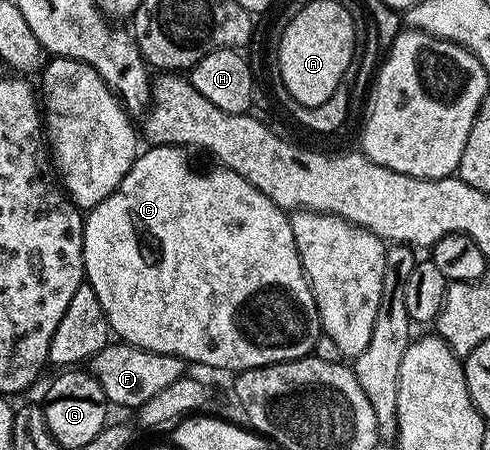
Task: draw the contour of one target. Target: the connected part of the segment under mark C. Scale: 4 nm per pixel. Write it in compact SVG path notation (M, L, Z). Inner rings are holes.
M159 144L149 146L138 155L134 160L129 173L123 178L120 186L114 190L107 198L103 198L103 202L99 202L94 208L88 209L85 221L85 241L83 242L83 258L85 259L85 280L95 290L95 298L99 298L99 306L103 306L103 314L107 318L112 335L118 341L126 344L133 344L137 348L143 350L151 350L159 354L175 354L190 365L202 364L205 368L226 368L230 374L242 372L245 368L258 368L259 366L267 366L268 364L281 364L285 360L300 360L303 356L312 353L315 346L316 338L322 333L321 320L317 317L317 307L313 301L313 292L309 288L309 279L305 276L305 271L301 265L299 258L299 250L295 246L295 234L293 233L293 221L287 215L286 209L280 208L275 202L271 202L271 198L267 198L255 186L251 186L251 182L244 180L239 174L230 172L228 168L218 167L218 172L192 172L189 169L189 160L185 157L186 149L181 146L172 144Z

